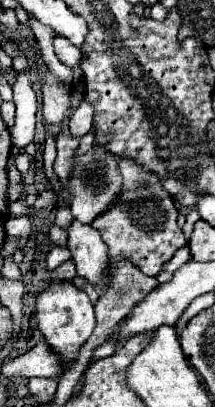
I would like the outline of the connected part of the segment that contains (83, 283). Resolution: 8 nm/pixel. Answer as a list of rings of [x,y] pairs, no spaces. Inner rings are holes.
[[[76,276],[72,282],[77,286],[78,288],[81,288],[81,290],[85,291],[87,295],[89,296],[91,303],[95,305],[95,303],[98,300],[98,294],[95,291],[94,287],[84,278]]]

